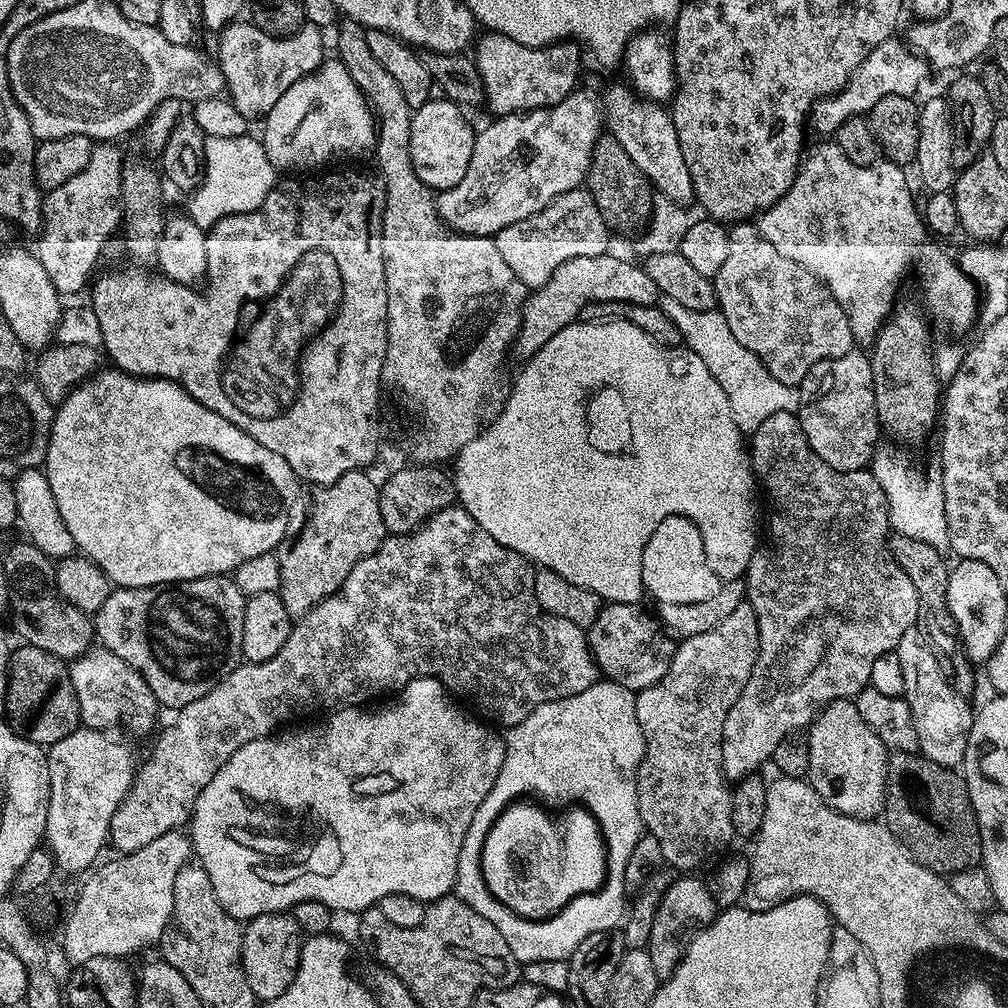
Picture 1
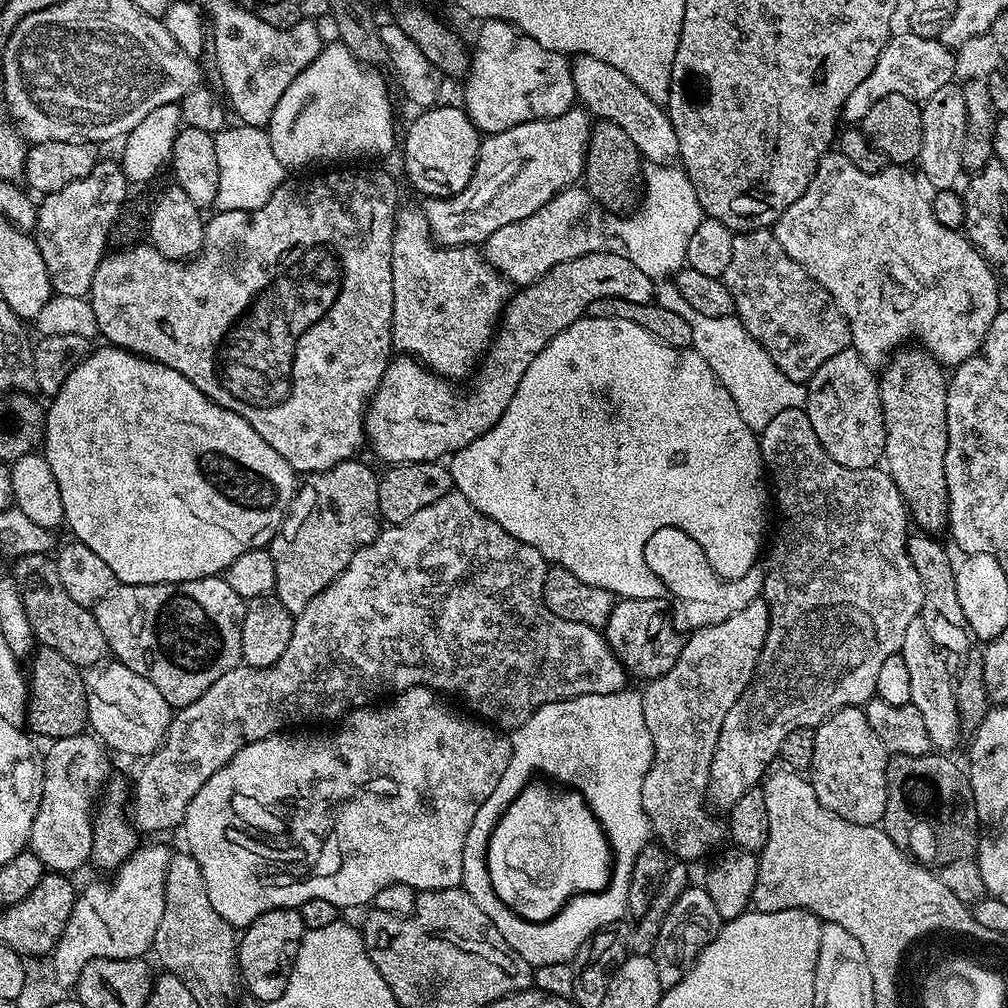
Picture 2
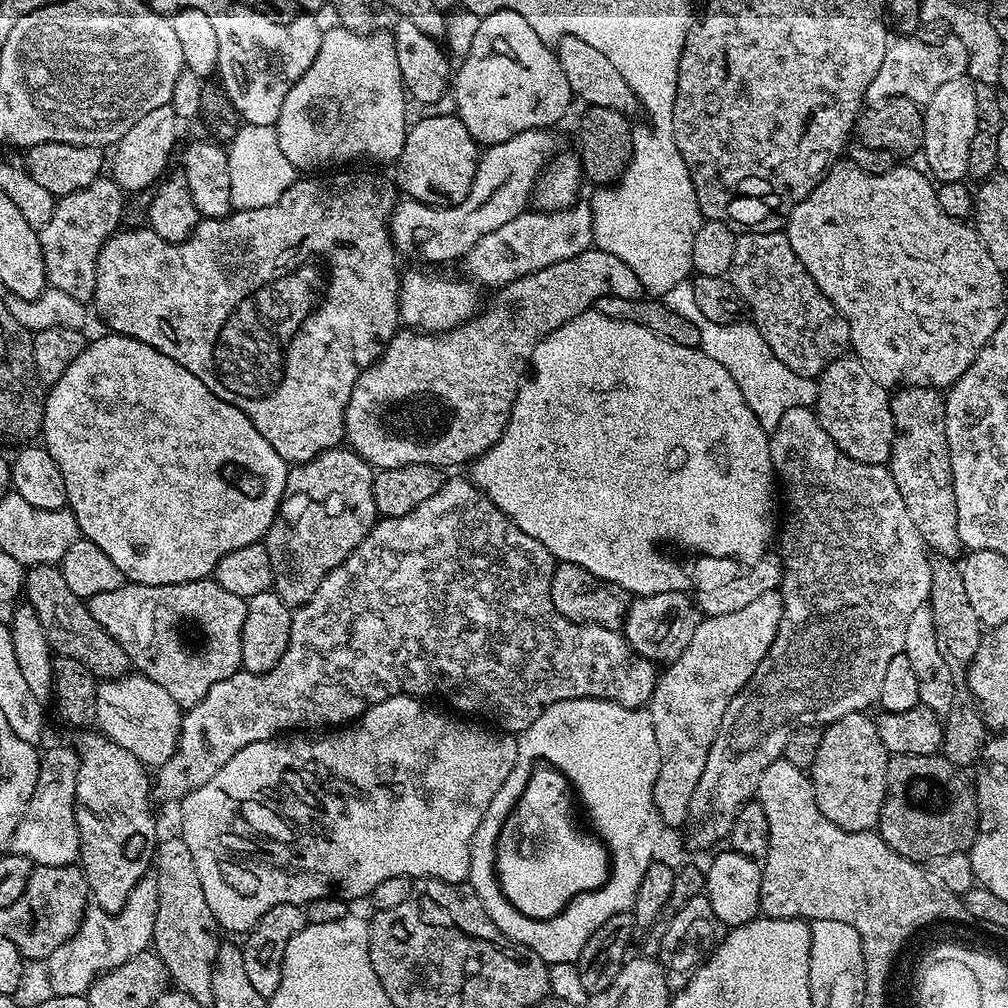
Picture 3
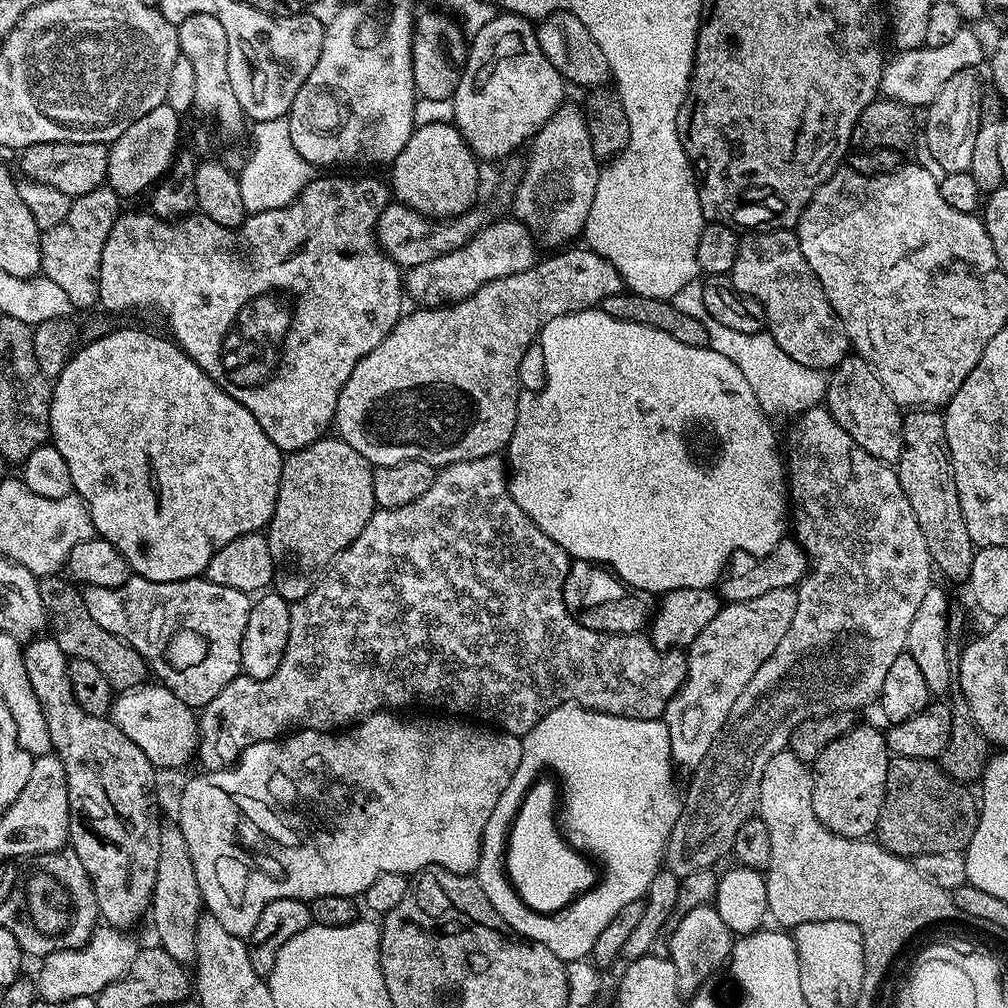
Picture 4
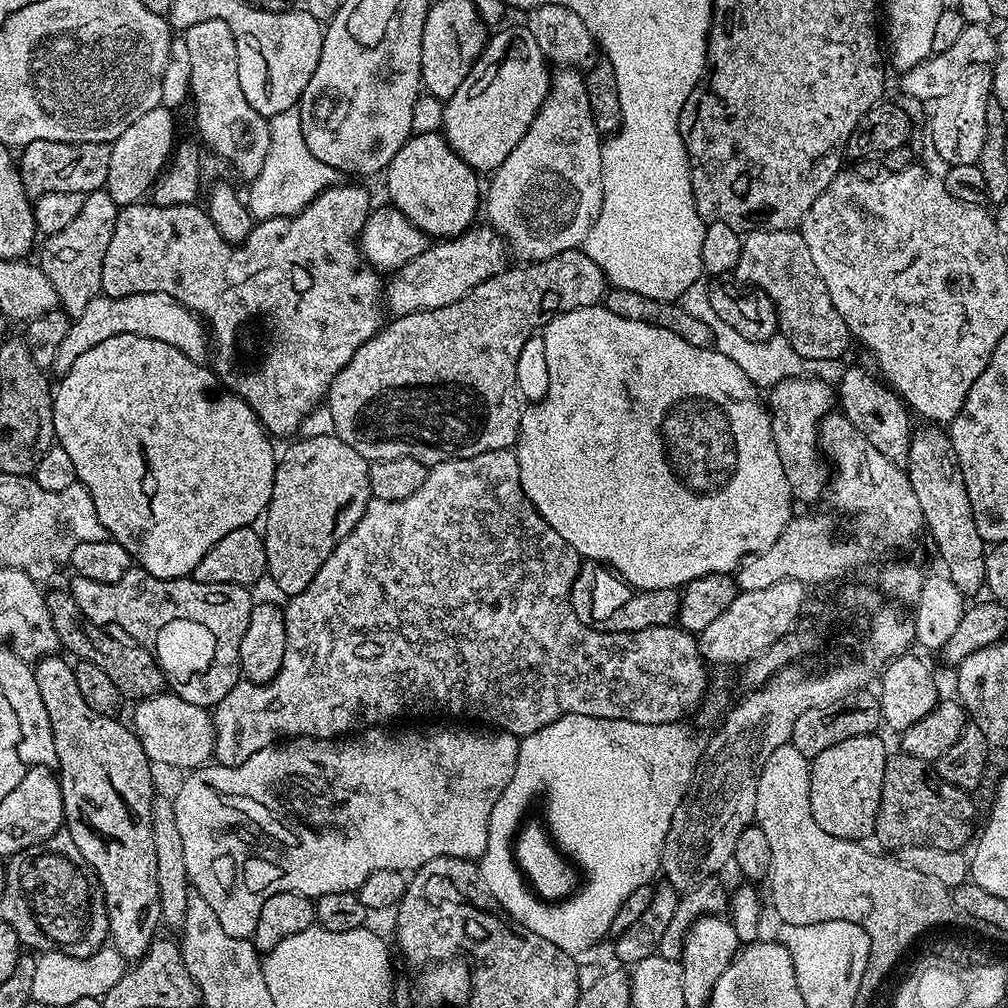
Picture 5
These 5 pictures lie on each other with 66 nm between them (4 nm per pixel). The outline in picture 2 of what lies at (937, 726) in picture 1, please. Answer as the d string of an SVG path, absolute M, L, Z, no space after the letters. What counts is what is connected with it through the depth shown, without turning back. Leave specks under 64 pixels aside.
M917 618L914 622L910 622L902 638L902 646L898 654L902 662L906 662L910 673L911 704L918 706L918 711L922 714L926 734L930 734L933 749L944 754L951 753L953 751L951 748L959 742L960 736L962 737L960 715L954 698L954 690L950 686L950 674L946 671L946 662L940 649L930 638L924 620Z

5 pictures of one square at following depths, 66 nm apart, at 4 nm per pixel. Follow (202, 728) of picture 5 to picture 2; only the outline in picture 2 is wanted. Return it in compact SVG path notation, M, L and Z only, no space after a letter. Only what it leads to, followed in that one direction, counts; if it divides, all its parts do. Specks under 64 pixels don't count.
M105 662L95 664L84 672L84 685L88 703L88 728L101 744L111 749L113 753L121 752L124 756L140 756L139 758L147 758L163 746L174 709L168 705L166 698L162 698L154 682L146 682L142 674L134 674L134 670L130 670L124 664Z

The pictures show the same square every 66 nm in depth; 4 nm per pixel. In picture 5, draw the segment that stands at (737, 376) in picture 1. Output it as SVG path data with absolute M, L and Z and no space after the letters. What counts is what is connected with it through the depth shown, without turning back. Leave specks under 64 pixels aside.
M700 277L694 282L693 286L690 286L690 289L683 293L680 303L688 313L694 314L696 318L700 318L710 326L713 347L716 351L724 354L726 358L730 358L750 378L752 384L756 387L771 388L780 381L796 379L804 375L815 376L833 386L839 385L839 382L849 367L843 357L826 360L806 360L794 350L785 336L779 334L762 342L752 342L750 339L743 337L742 334L739 334L738 331L731 329L715 313L714 308L710 306L708 292L709 281L705 277Z

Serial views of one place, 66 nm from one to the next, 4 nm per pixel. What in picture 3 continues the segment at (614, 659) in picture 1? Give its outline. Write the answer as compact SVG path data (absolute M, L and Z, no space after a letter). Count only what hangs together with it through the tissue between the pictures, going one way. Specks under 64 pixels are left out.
M687 591L636 596L624 616L622 635L642 658L667 666L690 646L690 638L694 638L694 630L698 630L701 619L702 613Z

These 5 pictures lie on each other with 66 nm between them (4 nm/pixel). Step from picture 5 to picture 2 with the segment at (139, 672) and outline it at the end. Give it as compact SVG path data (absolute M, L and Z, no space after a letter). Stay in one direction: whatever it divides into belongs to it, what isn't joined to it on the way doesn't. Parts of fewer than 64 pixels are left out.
M30 554L19 557L15 564L16 585L20 587L22 606L26 606L26 618L30 618L30 626L36 635L37 645L50 650L58 650L58 654L62 654L62 658L70 658L70 662L74 662L76 667L81 670L92 668L95 664L105 663L109 659L110 653L106 634L102 634L102 626L98 626L96 621L96 613L92 608L84 608L78 602L74 602L74 598L70 598L70 594L66 594L66 590L62 590L62 581L58 578L55 559L48 554Z

